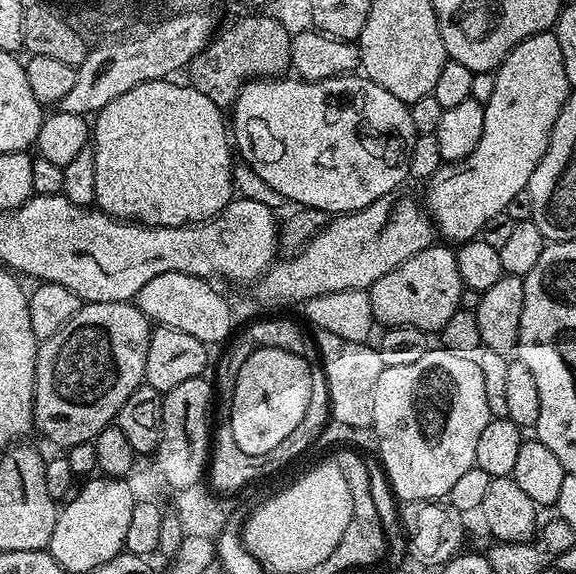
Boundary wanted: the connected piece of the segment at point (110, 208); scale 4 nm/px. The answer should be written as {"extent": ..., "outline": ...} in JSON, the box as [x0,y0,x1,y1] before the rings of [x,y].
{"extent":[92,79,235,227],"outline":[[[157,79],[151,83],[141,83],[136,85],[136,89],[128,89],[128,93],[120,93],[104,109],[100,109],[98,114],[92,119],[92,146],[96,157],[96,197],[94,202],[97,210],[110,215],[114,219],[125,219],[131,223],[137,223],[144,227],[188,227],[191,225],[201,225],[219,215],[220,212],[230,204],[232,196],[235,194],[232,182],[232,139],[228,134],[228,123],[222,120],[223,108],[216,106],[209,97],[200,93],[195,87],[174,83],[165,79]]]}

